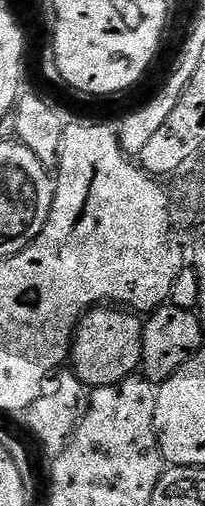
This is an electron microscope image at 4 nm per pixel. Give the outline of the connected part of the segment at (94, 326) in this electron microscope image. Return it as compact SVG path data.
M121 307L89 310L77 327L71 350L71 368L86 387L114 385L134 376L141 364L143 321L136 312Z

